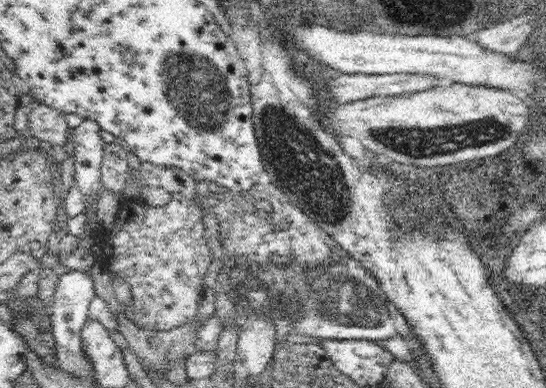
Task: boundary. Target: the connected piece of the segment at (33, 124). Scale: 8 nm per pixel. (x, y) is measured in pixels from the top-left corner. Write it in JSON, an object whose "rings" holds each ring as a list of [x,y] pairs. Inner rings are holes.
{"rings":[[[43,103],[36,106],[34,105],[29,113],[27,132],[24,137],[37,137],[41,141],[64,146],[70,129],[65,122],[66,115]]]}

